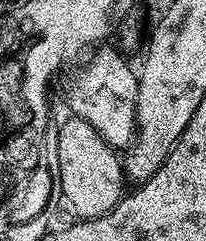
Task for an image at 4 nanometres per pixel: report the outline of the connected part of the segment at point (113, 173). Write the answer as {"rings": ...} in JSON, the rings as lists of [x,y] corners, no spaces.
{"rings":[[[68,115],[58,125],[58,168],[61,172],[63,200],[80,219],[106,215],[126,192],[124,167],[117,150],[108,145],[90,123]]]}

